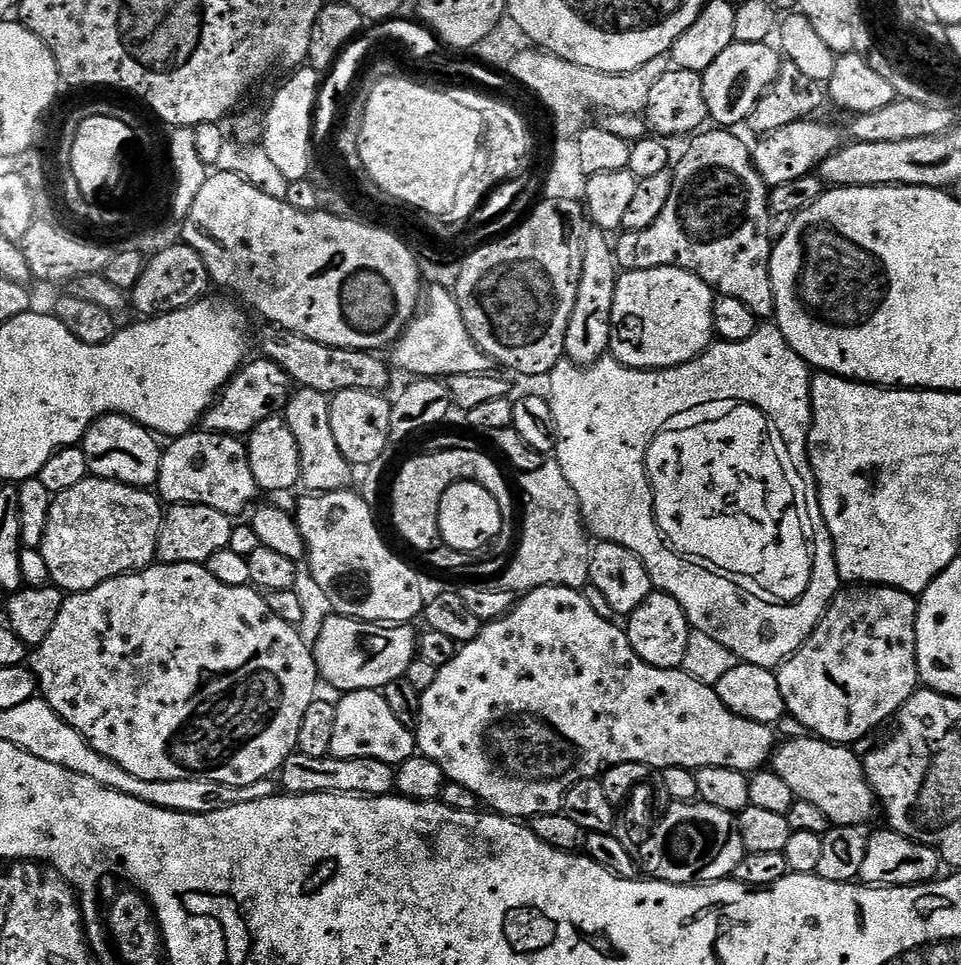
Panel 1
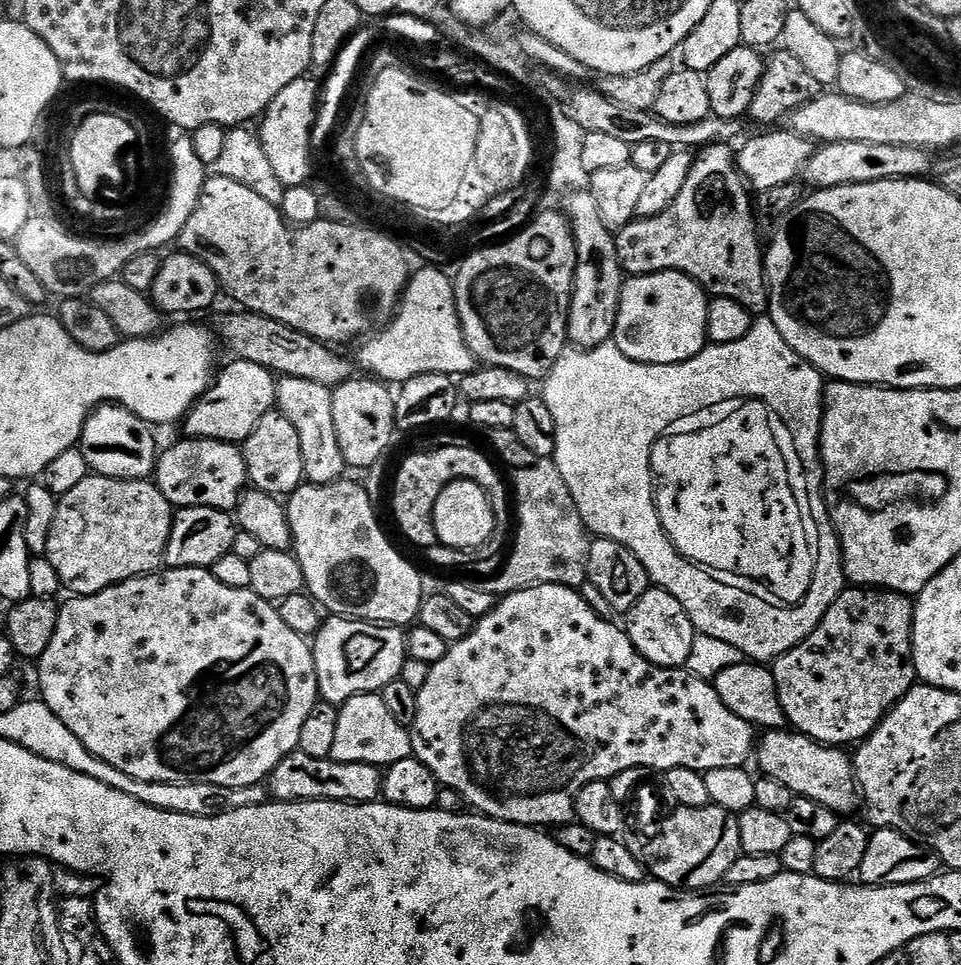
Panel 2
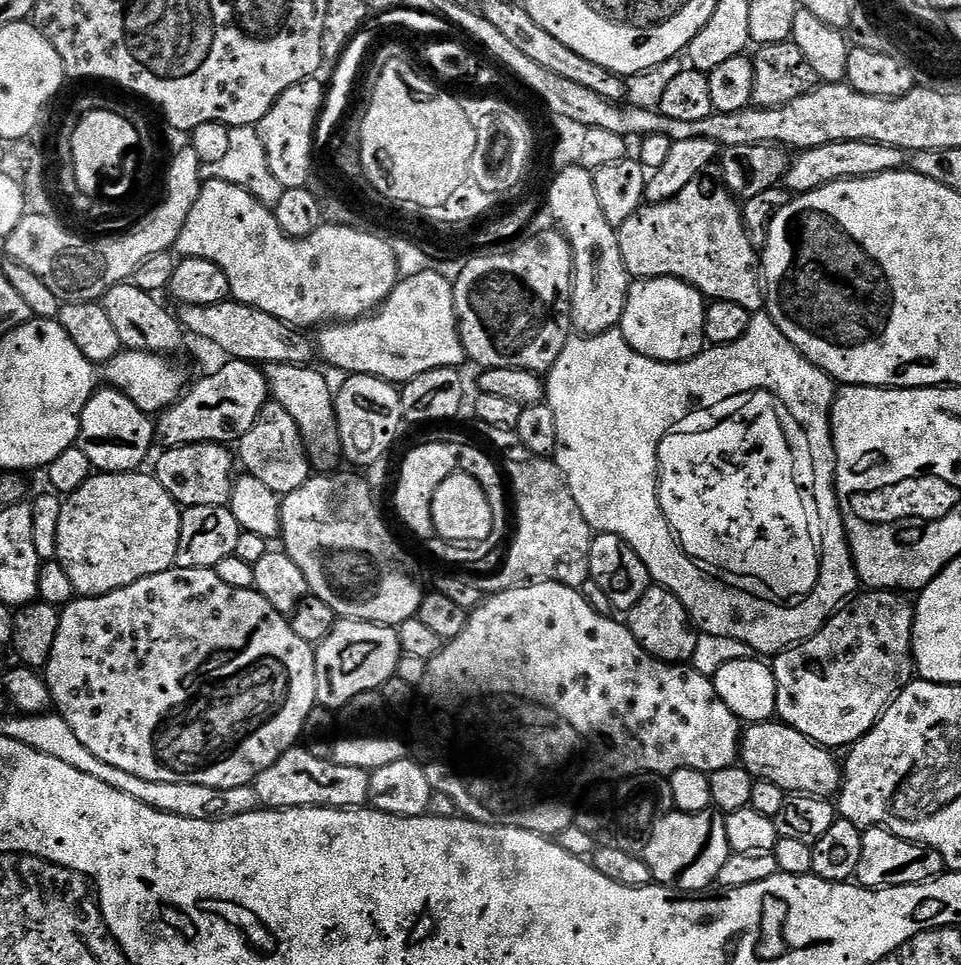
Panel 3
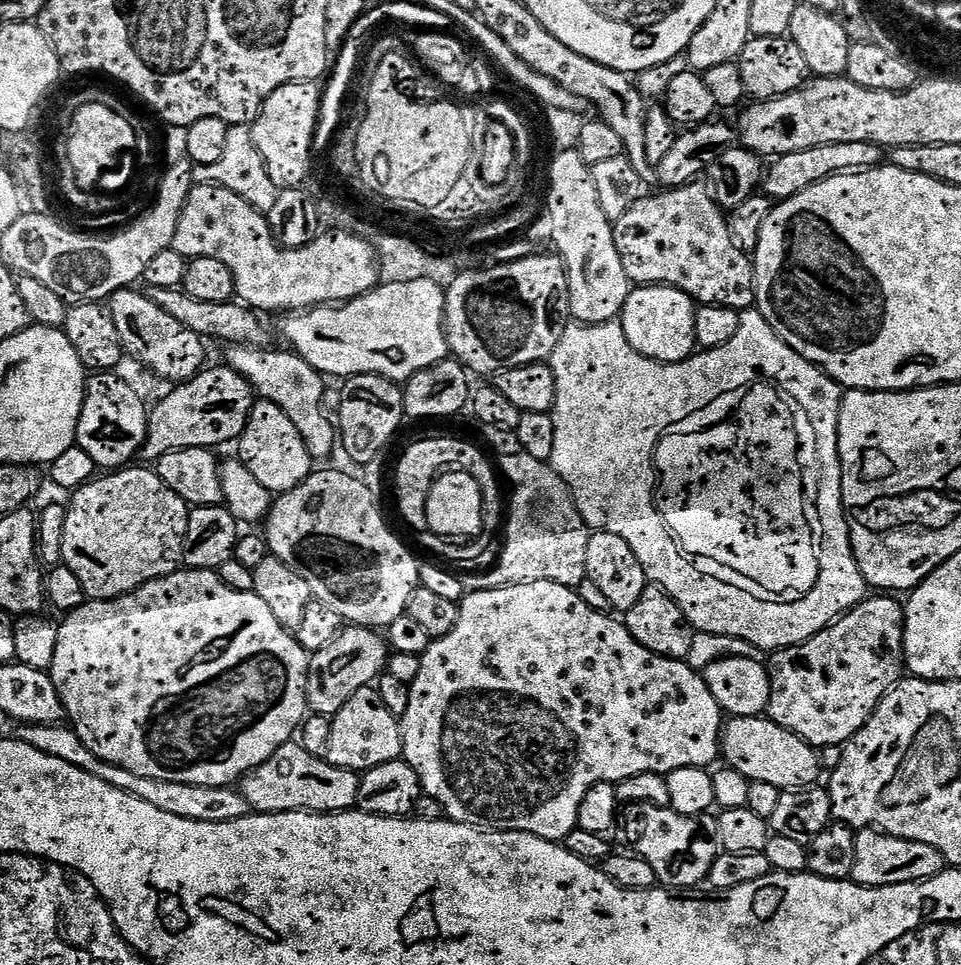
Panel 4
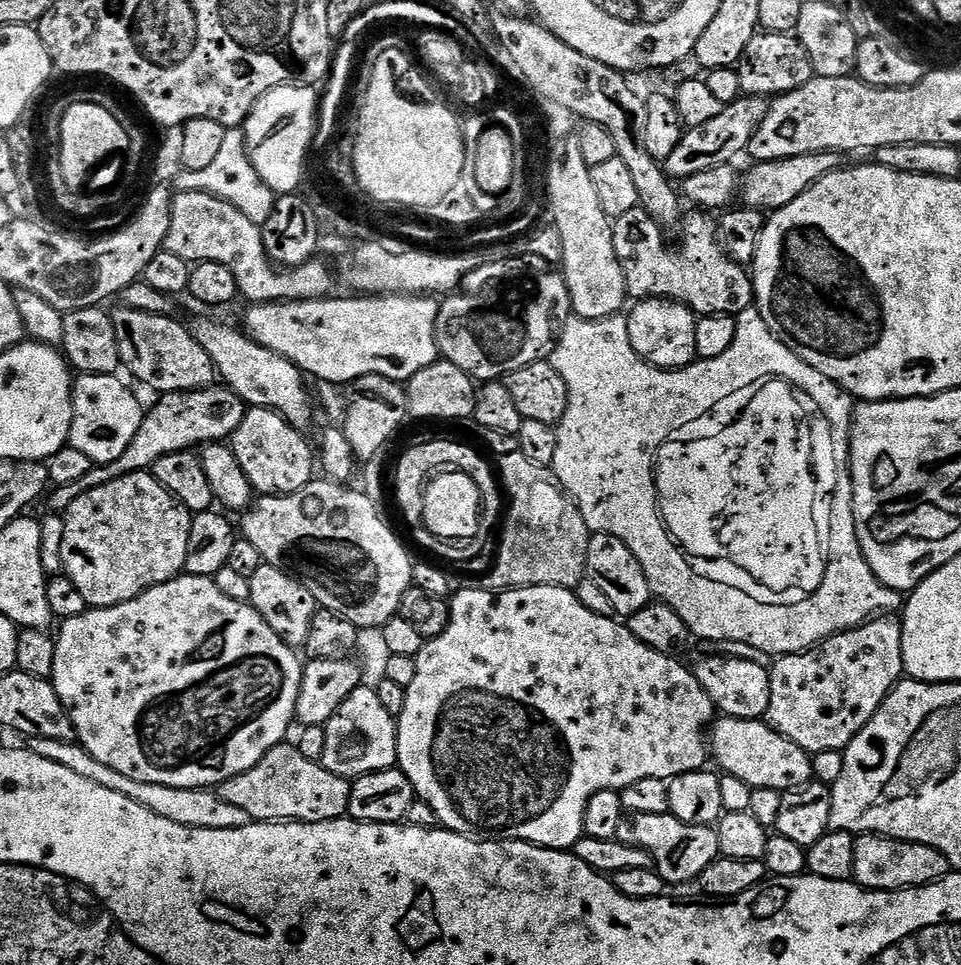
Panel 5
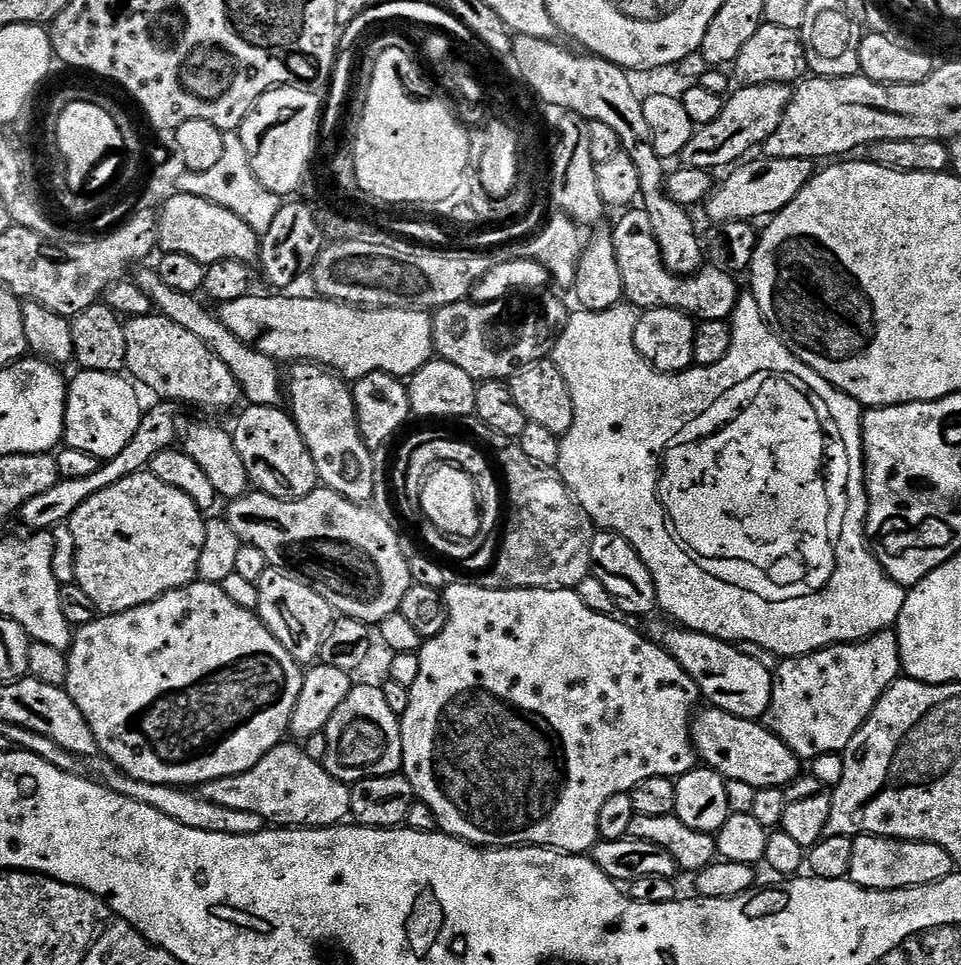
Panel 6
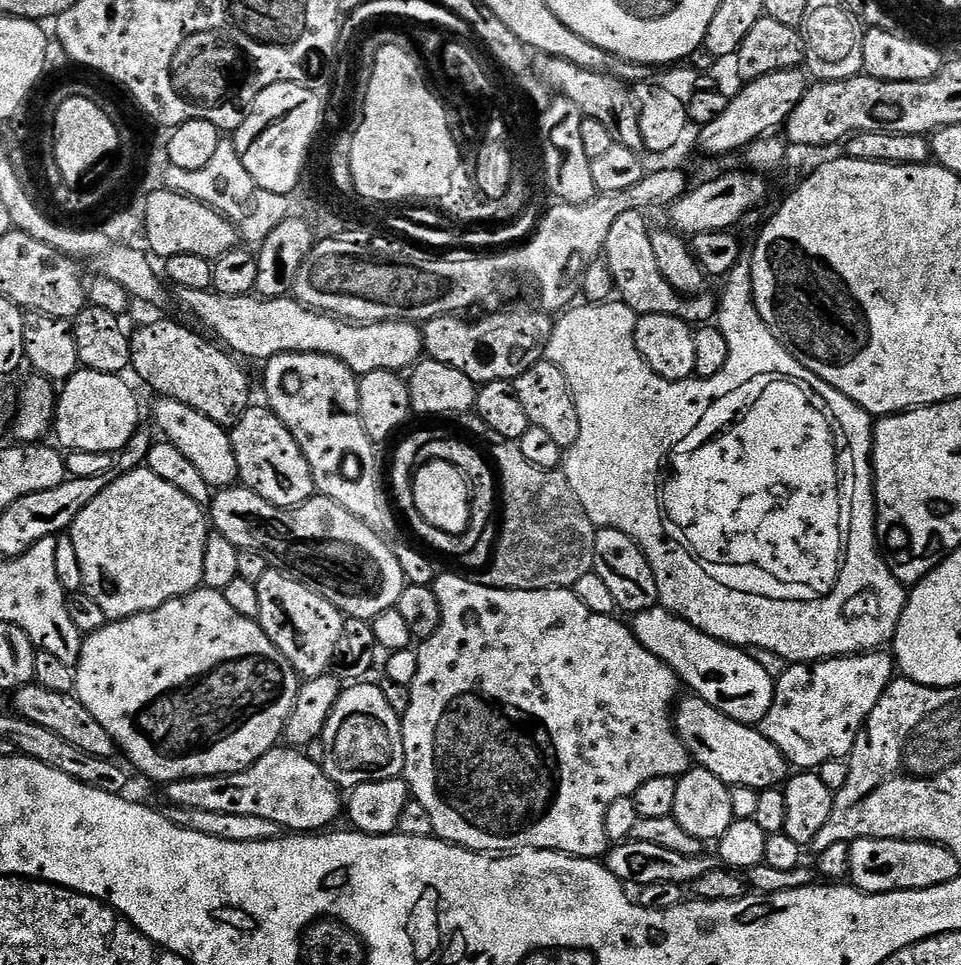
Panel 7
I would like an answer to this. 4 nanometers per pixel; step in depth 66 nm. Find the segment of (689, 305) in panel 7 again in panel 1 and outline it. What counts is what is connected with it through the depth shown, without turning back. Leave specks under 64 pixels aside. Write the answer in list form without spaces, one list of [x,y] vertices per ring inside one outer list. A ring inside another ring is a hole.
[[[701,131],[685,150],[684,157],[675,161],[672,193],[666,202],[666,210],[662,210],[662,214],[658,214],[658,218],[646,230],[621,235],[621,240],[615,241],[616,262],[624,272],[655,268],[681,268],[692,272],[719,295],[738,298],[738,302],[750,306],[750,310],[761,321],[768,322],[776,315],[776,299],[770,278],[774,247],[770,189],[752,161],[752,148],[744,145],[735,136],[735,131],[708,131]]]

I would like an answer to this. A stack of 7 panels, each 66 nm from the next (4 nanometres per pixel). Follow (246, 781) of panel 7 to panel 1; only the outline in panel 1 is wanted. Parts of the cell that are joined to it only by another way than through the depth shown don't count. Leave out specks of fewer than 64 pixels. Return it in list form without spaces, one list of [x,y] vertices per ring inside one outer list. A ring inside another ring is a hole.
[[[293,754],[280,769],[278,780],[283,791],[293,796],[314,794],[315,792],[346,792],[357,796],[386,796],[395,789],[396,768],[386,762],[378,762],[370,758],[343,760],[342,758],[334,758],[330,754],[324,757]]]

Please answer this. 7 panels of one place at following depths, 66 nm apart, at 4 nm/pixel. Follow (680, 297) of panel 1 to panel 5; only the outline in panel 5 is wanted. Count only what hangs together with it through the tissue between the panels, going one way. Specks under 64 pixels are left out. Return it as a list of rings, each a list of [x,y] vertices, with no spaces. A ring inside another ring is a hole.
[[[649,298],[639,301],[632,313],[627,313],[630,342],[636,353],[656,368],[686,368],[697,359],[694,330],[698,319],[691,308],[679,300]]]

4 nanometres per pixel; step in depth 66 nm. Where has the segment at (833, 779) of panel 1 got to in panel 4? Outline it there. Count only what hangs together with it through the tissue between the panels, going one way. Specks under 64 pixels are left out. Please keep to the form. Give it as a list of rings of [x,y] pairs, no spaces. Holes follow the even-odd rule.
[[[763,715],[733,716],[722,729],[723,763],[738,770],[749,782],[766,782],[766,786],[774,786],[780,793],[813,787],[819,781],[820,756],[801,736]]]

